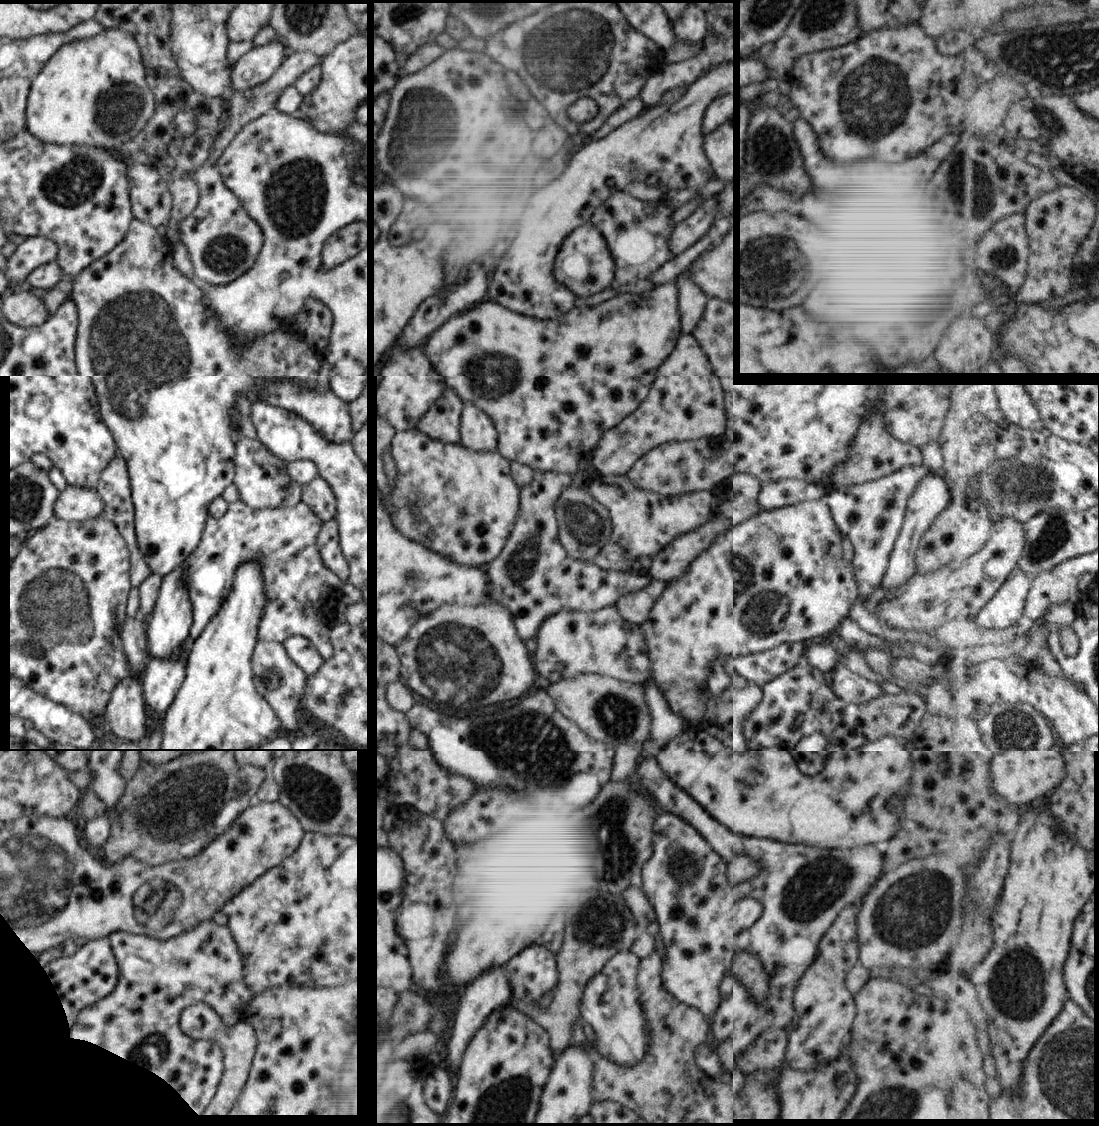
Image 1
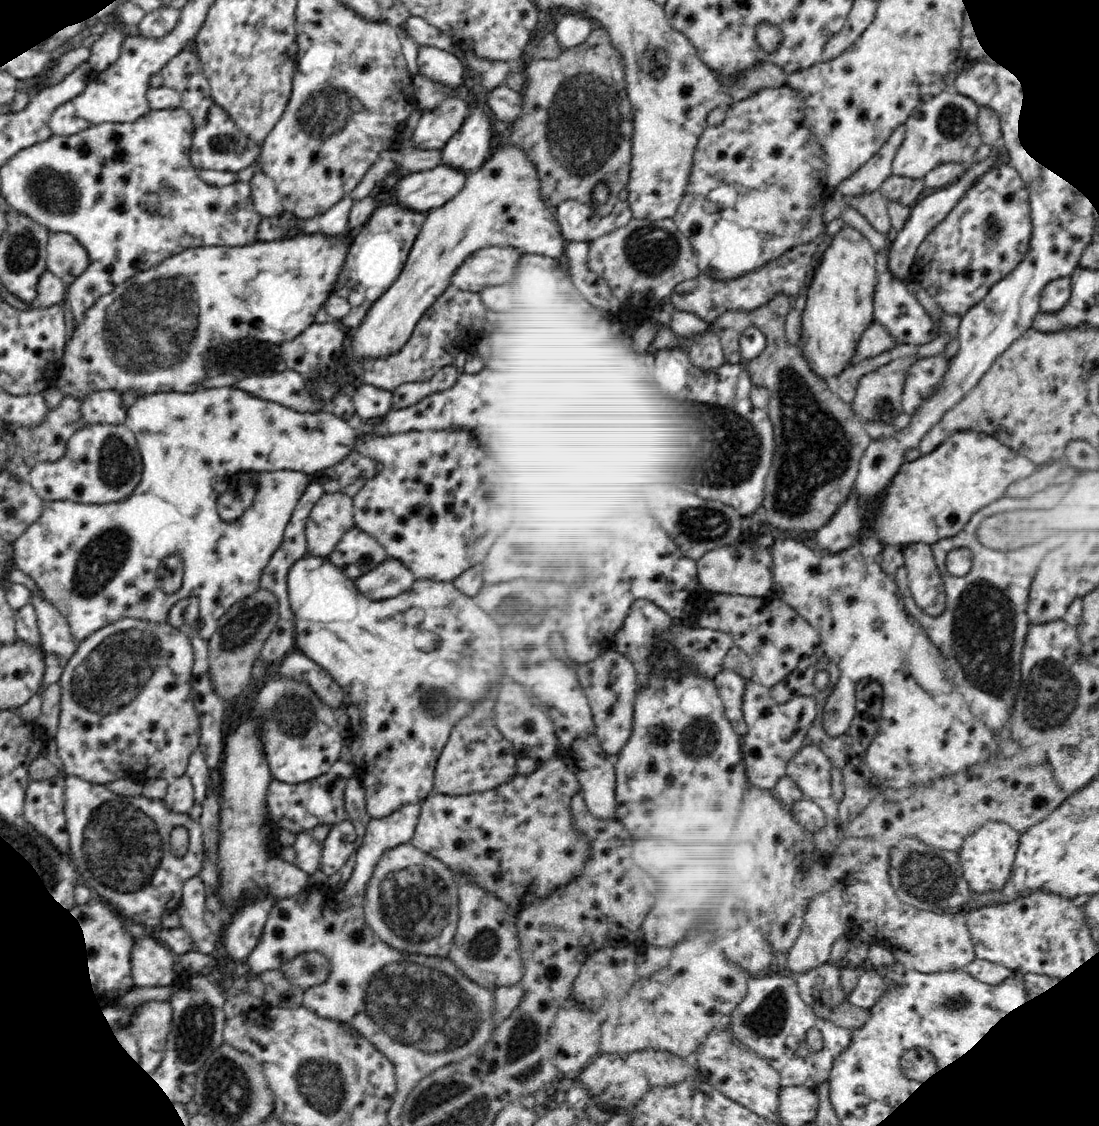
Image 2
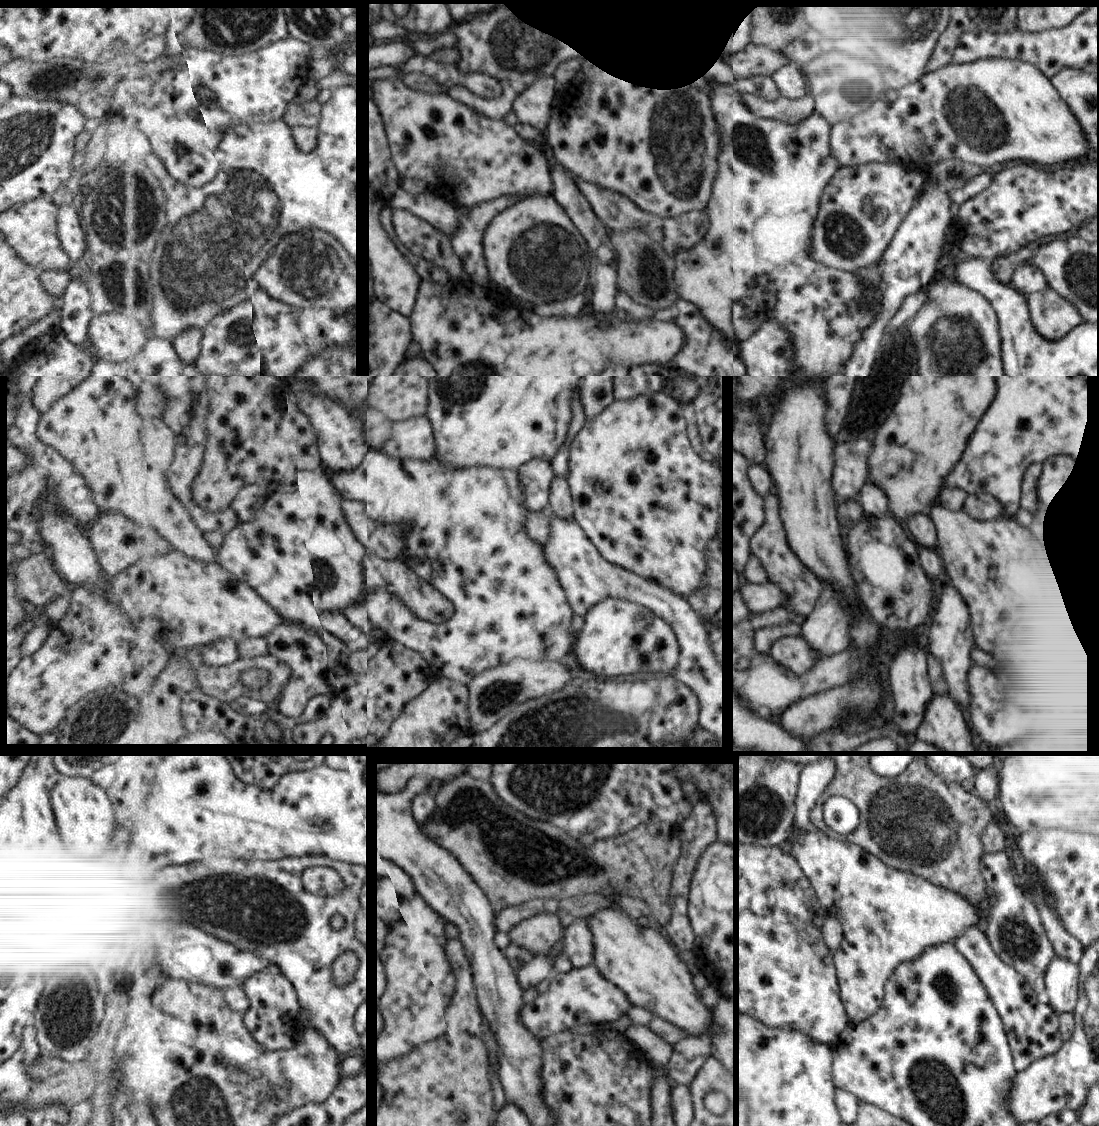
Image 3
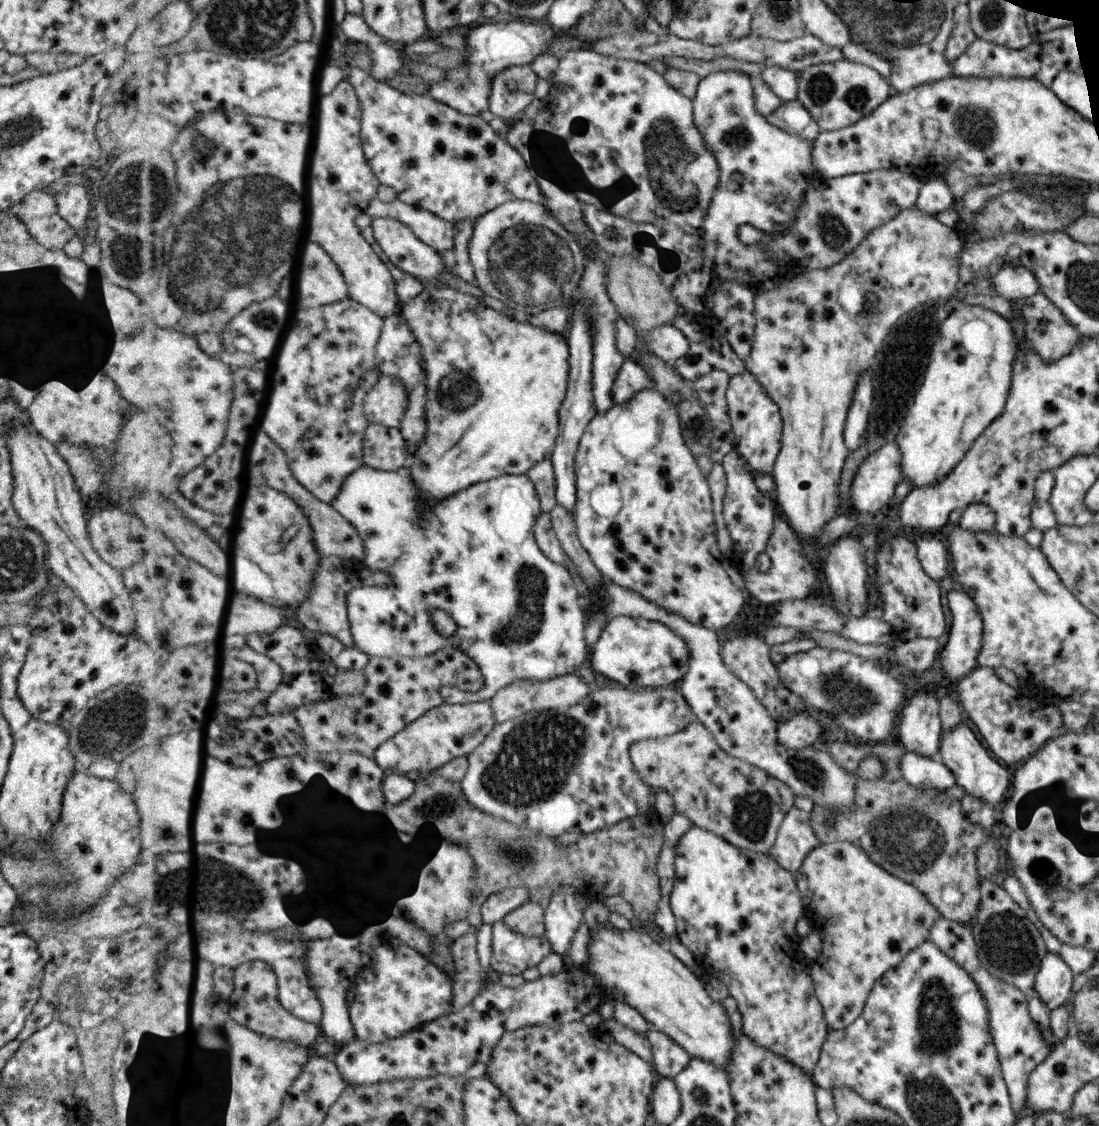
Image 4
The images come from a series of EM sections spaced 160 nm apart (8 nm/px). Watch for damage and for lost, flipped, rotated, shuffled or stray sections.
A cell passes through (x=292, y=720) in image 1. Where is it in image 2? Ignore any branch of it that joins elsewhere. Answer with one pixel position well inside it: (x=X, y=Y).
(x=488, y=265)

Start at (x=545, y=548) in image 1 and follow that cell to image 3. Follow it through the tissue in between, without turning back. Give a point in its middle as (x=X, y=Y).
(x=588, y=578)

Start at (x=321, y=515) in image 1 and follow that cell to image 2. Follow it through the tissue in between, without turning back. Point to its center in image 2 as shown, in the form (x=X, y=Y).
(x=370, y=401)

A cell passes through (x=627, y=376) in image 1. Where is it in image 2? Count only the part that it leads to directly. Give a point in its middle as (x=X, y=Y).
(x=404, y=686)

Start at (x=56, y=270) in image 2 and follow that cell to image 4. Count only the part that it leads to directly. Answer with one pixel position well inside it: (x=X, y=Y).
(x=1052, y=336)

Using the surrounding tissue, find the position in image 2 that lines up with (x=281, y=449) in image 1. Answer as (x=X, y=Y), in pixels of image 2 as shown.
(x=310, y=385)

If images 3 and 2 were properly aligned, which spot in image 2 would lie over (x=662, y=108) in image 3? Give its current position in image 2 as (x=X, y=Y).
(x=107, y=699)

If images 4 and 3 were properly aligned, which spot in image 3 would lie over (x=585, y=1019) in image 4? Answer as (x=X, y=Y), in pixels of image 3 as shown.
(x=597, y=1024)

